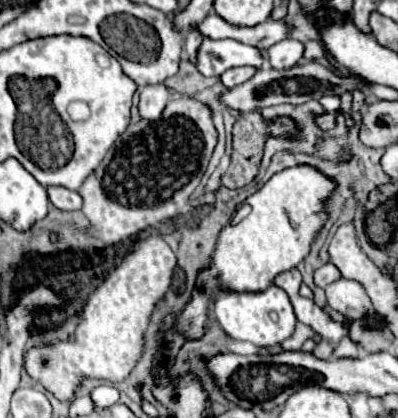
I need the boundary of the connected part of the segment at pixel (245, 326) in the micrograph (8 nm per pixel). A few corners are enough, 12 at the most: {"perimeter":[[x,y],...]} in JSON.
{"perimeter":[[283,289],[217,291],[215,317],[233,339],[279,345],[295,331]]}

